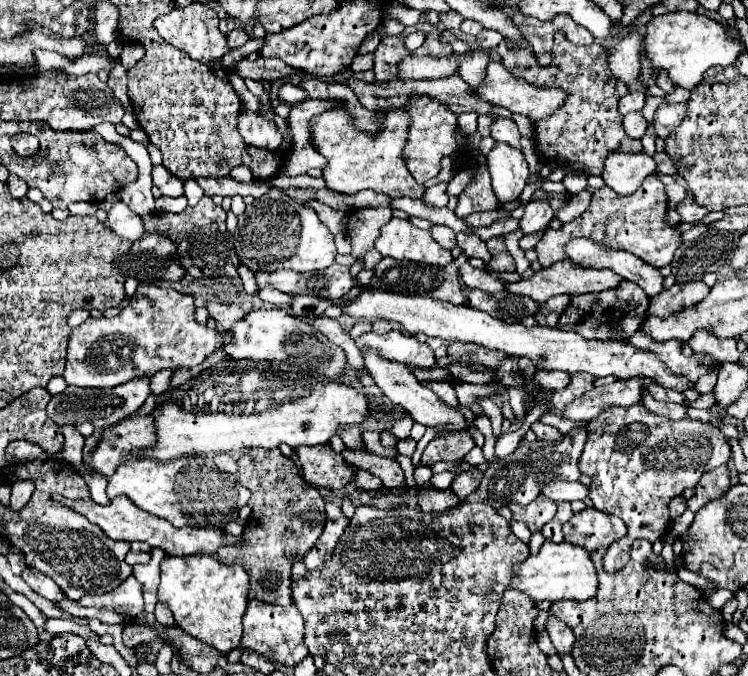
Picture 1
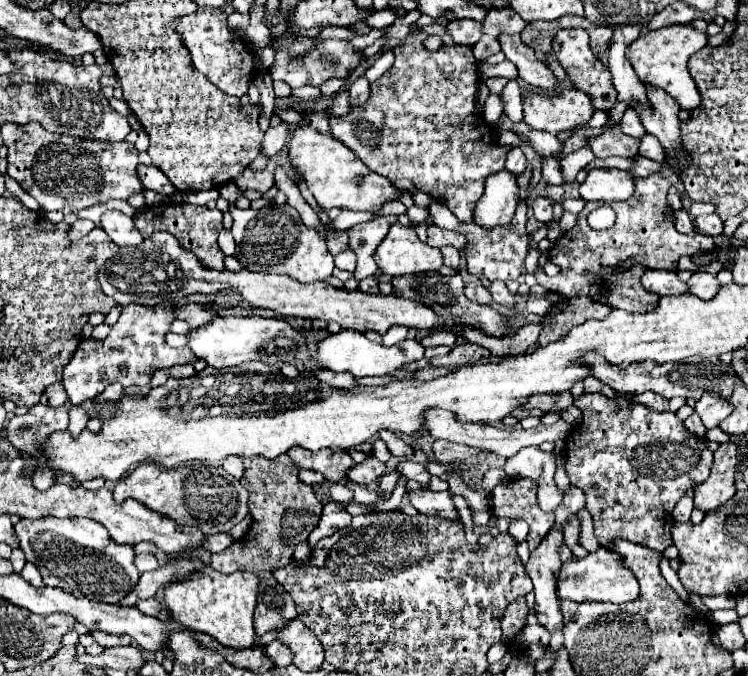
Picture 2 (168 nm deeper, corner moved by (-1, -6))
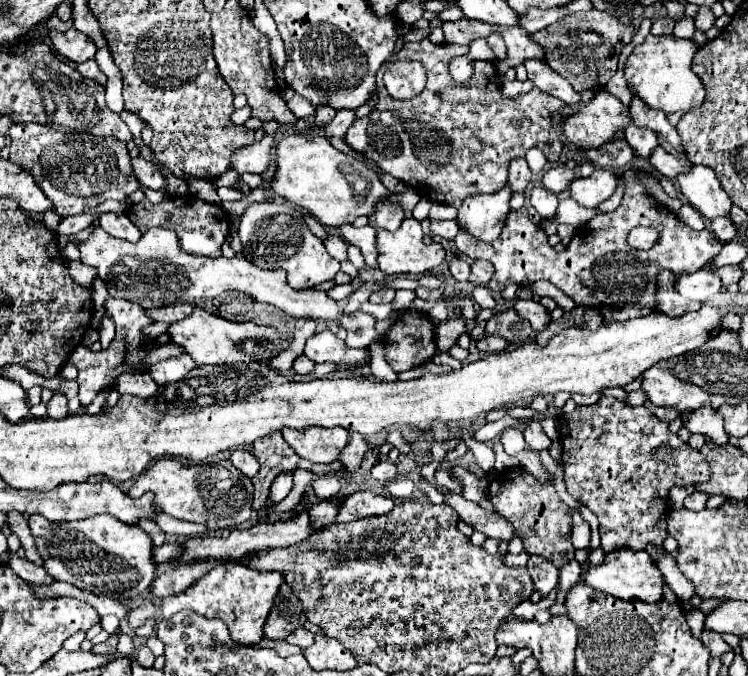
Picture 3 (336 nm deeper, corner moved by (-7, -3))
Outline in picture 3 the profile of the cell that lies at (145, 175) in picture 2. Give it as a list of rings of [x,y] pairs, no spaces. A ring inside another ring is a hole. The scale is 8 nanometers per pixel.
[[[137,157],[131,161],[131,165],[133,165],[133,171],[135,171],[135,175],[143,187],[151,187],[151,189],[165,189],[167,187],[165,175],[151,161]]]

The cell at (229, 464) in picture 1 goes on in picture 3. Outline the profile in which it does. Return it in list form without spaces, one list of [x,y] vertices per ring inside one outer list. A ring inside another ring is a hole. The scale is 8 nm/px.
[[[237,449],[237,451],[233,451],[229,461],[231,461],[243,475],[247,475],[247,477],[253,477],[253,475],[257,473],[257,469],[259,469],[257,459],[255,459],[254,455],[249,451],[245,451],[245,449]]]

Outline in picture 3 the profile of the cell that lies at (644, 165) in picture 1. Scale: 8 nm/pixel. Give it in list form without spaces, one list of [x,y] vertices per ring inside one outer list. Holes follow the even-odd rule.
[[[595,169],[591,177],[579,177],[571,183],[571,197],[583,207],[597,207],[601,201],[609,199],[617,189],[619,177],[607,169]]]

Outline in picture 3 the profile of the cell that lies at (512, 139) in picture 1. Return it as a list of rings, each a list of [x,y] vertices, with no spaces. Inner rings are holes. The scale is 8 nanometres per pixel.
[[[517,157],[515,161],[511,161],[507,183],[513,189],[513,193],[525,191],[527,185],[529,185],[529,181],[531,181],[531,169],[529,169],[525,157]]]

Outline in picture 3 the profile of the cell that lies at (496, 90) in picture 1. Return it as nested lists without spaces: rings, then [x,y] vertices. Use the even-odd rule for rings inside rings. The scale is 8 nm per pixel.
[[[601,89],[579,111],[563,115],[561,129],[567,141],[589,149],[601,147],[613,137],[617,129],[625,129],[629,123],[631,119],[627,107],[621,105],[617,97]]]

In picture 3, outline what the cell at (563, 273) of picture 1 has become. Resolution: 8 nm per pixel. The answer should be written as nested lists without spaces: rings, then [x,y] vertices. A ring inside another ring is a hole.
[[[667,269],[659,271],[659,275],[657,275],[657,293],[655,293],[657,299],[659,299],[657,311],[665,313],[669,317],[679,317],[679,315],[699,309],[702,305],[701,302],[688,300],[681,295],[677,295],[675,289],[673,289],[675,279],[677,277]]]

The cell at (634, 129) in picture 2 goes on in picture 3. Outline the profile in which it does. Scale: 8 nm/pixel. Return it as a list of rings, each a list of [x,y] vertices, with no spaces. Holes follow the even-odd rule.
[[[627,125],[625,129],[625,139],[633,147],[637,157],[649,159],[649,153],[657,147],[657,135],[647,129],[647,127],[637,127],[637,125]]]

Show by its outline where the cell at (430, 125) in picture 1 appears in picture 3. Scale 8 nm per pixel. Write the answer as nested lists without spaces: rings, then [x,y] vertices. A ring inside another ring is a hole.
[[[429,39],[405,43],[401,49],[401,59],[415,59],[425,67],[427,85],[425,89],[413,97],[411,101],[397,101],[391,95],[381,95],[381,119],[373,121],[371,117],[355,119],[355,123],[347,129],[347,143],[359,151],[367,153],[371,149],[371,159],[383,167],[389,175],[413,187],[421,197],[429,197],[437,203],[453,205],[455,209],[471,195],[481,193],[497,193],[507,185],[507,167],[513,157],[523,157],[527,149],[539,147],[549,161],[555,161],[561,153],[563,141],[557,127],[559,109],[563,109],[563,101],[539,91],[533,87],[529,93],[519,95],[515,99],[505,99],[499,91],[499,71],[489,61],[475,61],[475,73],[467,81],[467,85],[455,83],[449,75],[449,59],[455,55],[469,53],[469,47],[449,45],[449,43],[431,43]]]

